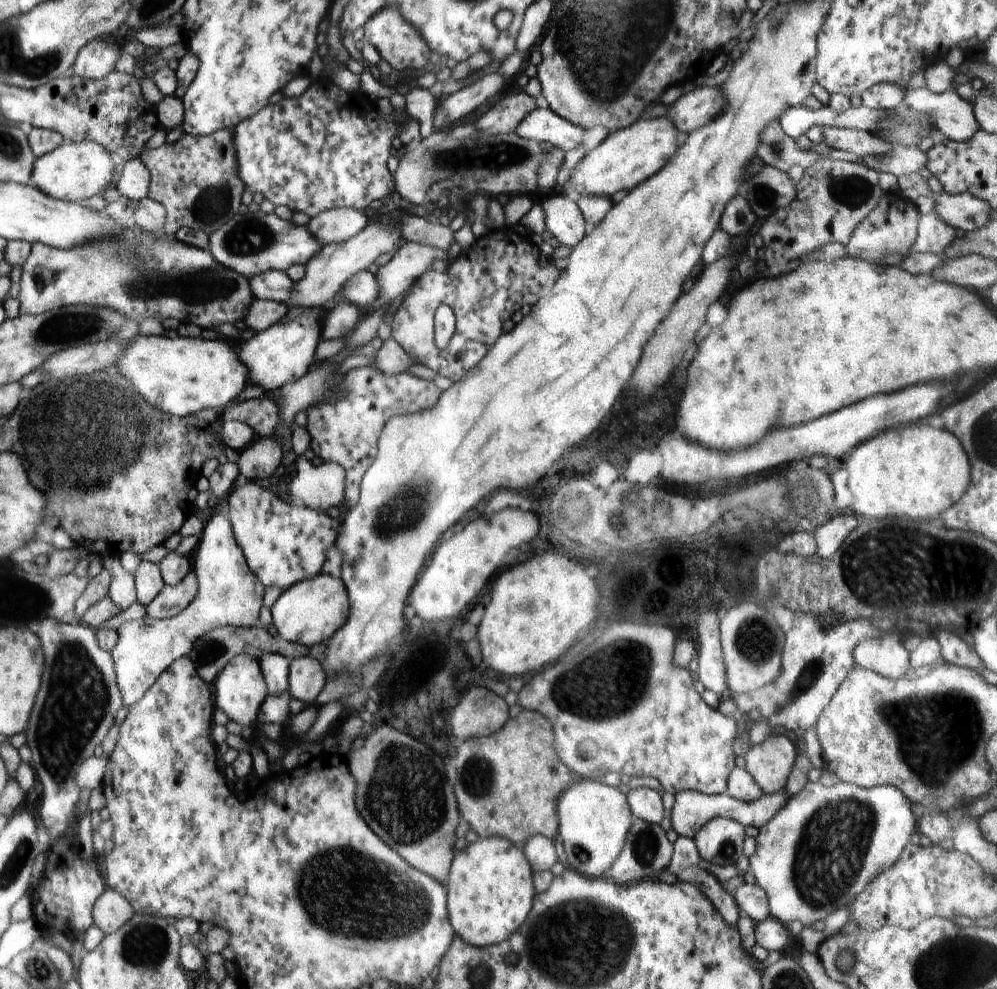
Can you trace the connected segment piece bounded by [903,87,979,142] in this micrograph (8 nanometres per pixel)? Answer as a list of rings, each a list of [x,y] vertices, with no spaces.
[[[954,87],[936,94],[927,88],[907,88],[903,104],[922,112],[945,138],[956,142],[970,140],[979,128],[973,105],[964,100]]]

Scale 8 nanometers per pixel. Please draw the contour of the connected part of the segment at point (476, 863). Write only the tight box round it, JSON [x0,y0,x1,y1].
[445,836,535,948]

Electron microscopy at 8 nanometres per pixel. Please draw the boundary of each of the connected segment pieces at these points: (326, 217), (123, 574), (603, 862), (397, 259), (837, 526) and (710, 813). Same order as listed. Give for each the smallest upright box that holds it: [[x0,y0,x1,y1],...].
[[306,208,370,246],[102,558,137,610],[556,778,632,878],[374,241,453,310],[814,516,858,558],[668,790,788,839]]

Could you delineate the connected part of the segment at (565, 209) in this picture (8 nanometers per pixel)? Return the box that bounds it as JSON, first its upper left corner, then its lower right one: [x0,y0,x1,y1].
[540,194,585,248]

